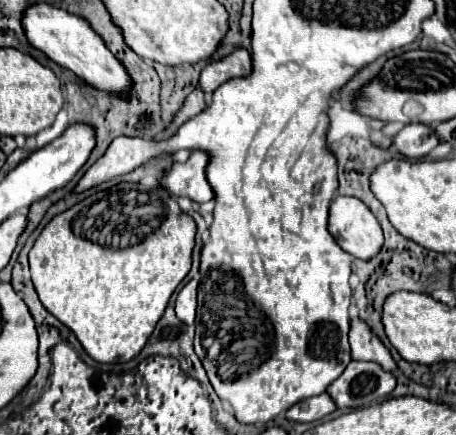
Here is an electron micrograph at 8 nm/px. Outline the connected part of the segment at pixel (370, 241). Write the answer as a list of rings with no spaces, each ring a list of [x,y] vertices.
[[[335,197],[329,209],[329,231],[337,245],[355,259],[373,259],[383,247],[383,231],[375,215],[353,197]]]

